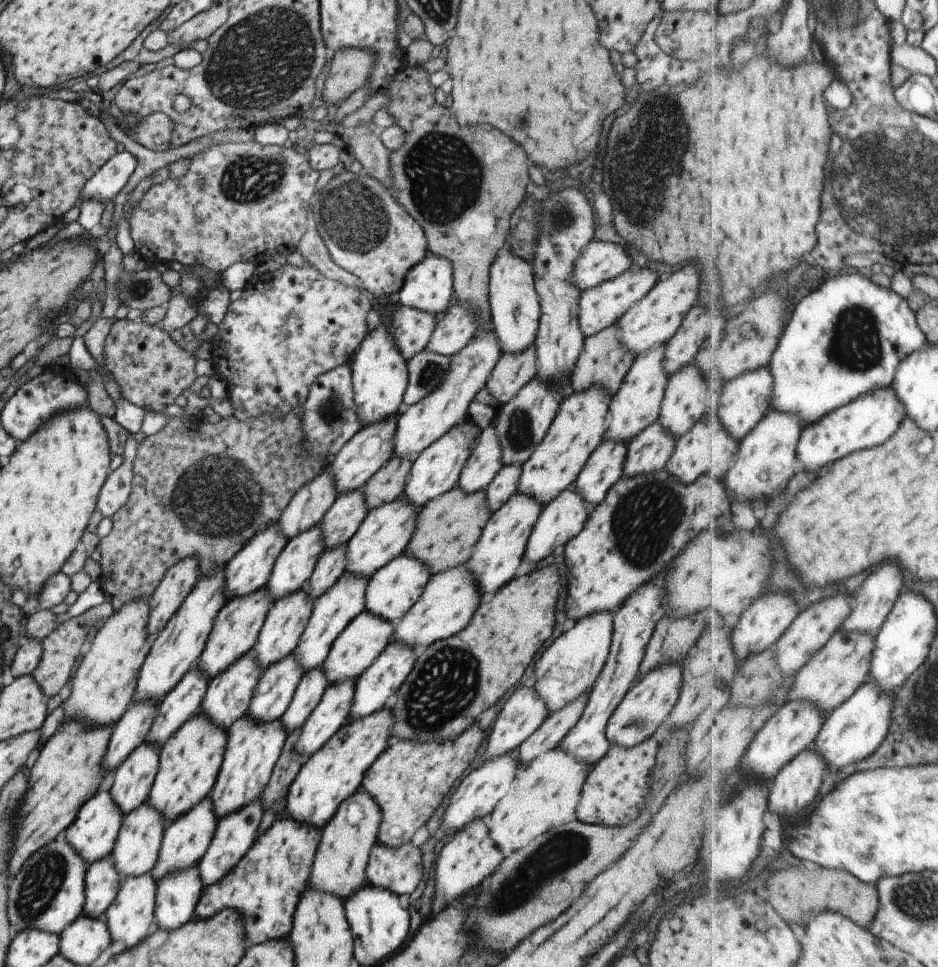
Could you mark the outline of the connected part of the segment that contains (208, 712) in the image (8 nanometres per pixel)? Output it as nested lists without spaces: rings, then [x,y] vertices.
[[[249,651],[235,659],[225,671],[209,678],[199,713],[209,717],[213,724],[220,726],[225,731],[232,722],[246,714],[255,685],[262,672],[263,670],[260,669],[260,664],[253,656],[253,652]]]

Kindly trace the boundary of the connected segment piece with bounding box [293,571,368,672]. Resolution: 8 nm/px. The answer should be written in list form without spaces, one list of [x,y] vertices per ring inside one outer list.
[[[347,571],[323,592],[323,594],[320,594],[313,600],[310,617],[293,650],[303,672],[319,667],[327,656],[328,649],[339,632],[341,632],[355,616],[365,610],[364,594],[367,583],[367,577],[352,575]]]

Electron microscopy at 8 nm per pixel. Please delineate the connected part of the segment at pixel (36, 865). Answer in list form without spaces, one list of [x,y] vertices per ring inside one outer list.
[[[60,832],[50,843],[33,852],[11,878],[6,917],[11,934],[26,928],[36,928],[58,935],[82,913],[84,905],[84,874],[87,864],[74,853]]]

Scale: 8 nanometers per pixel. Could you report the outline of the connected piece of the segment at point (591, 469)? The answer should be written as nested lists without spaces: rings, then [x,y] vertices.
[[[603,439],[589,455],[574,480],[573,488],[590,507],[599,504],[606,492],[622,476],[626,442]]]

